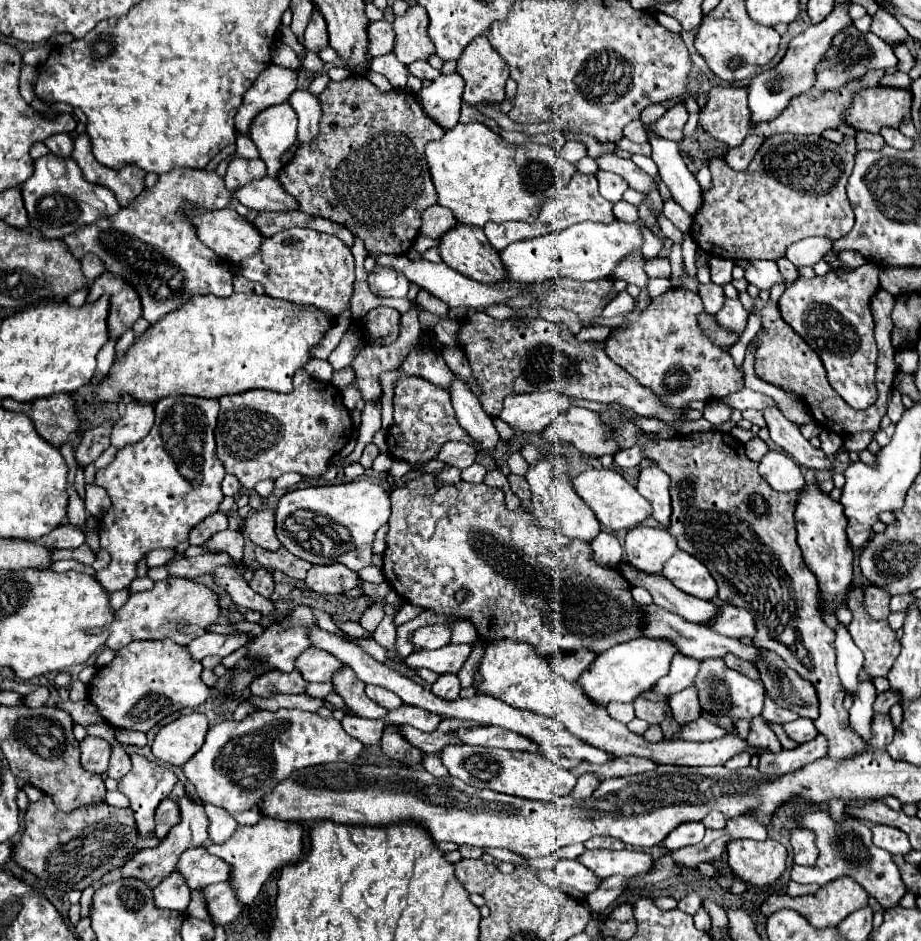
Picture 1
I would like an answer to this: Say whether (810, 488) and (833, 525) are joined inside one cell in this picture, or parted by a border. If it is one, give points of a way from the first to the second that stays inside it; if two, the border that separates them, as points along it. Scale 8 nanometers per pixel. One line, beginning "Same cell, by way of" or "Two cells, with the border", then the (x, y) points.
Same cell, by way of (824, 522)

